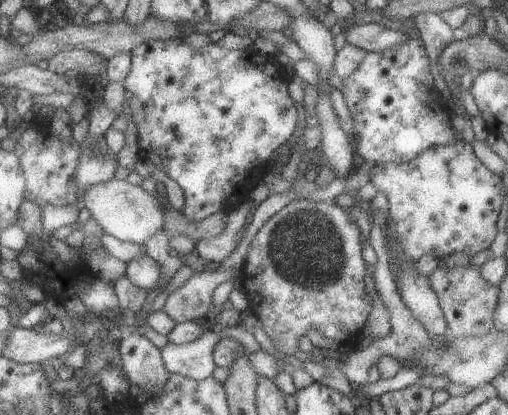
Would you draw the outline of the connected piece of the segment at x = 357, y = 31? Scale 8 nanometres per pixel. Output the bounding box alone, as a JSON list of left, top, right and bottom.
[342,23,408,52]

